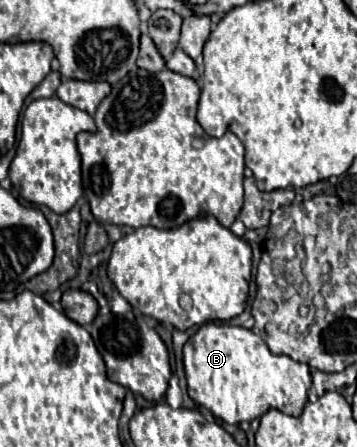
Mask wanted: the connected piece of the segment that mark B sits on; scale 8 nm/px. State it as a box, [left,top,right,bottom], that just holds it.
[183,324,311,424]

